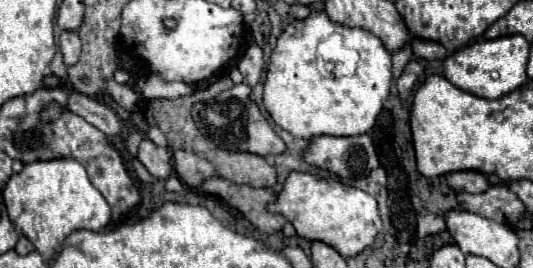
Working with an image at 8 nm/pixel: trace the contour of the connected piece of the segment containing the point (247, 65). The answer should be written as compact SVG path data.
M251 45L245 53L245 57L239 61L239 71L243 75L243 83L249 87L255 87L261 79L263 71L263 51L257 45Z

